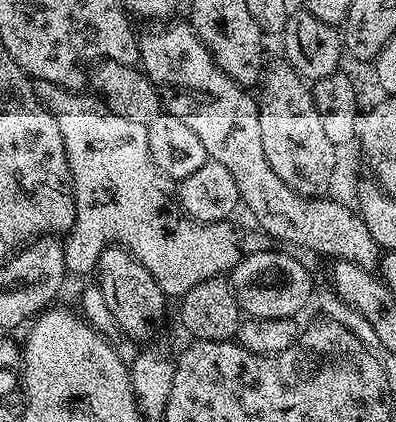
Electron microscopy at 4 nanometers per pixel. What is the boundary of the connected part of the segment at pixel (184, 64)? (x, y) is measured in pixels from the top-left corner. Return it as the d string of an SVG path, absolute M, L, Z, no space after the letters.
M174 20L167 30L159 34L142 34L138 43L141 69L150 77L152 84L162 97L165 113L176 116L196 132L196 136L204 143L204 152L209 161L224 164L228 172L232 172L232 180L236 180L238 197L241 205L258 221L258 226L270 238L275 238L278 244L296 244L300 248L308 248L312 253L325 256L330 260L354 262L364 270L373 271L380 262L380 251L376 240L372 240L372 232L368 232L368 224L353 209L350 210L342 202L333 202L330 196L307 196L298 194L268 164L260 144L260 116L258 115L257 97L247 87L241 86L229 78L214 63L214 57L208 48L196 36L189 21Z

